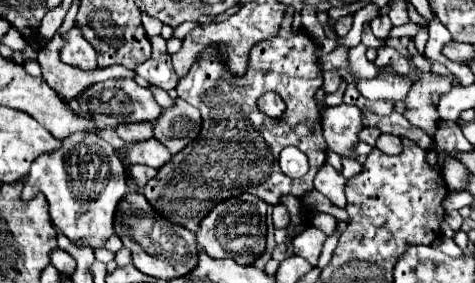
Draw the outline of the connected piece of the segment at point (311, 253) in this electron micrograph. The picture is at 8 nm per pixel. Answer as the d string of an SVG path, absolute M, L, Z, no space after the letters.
M309 224L301 234L297 234L293 238L293 252L297 256L305 258L307 262L311 262L313 266L317 266L317 260L319 260L319 254L321 254L325 240L327 240L327 236L319 228Z

